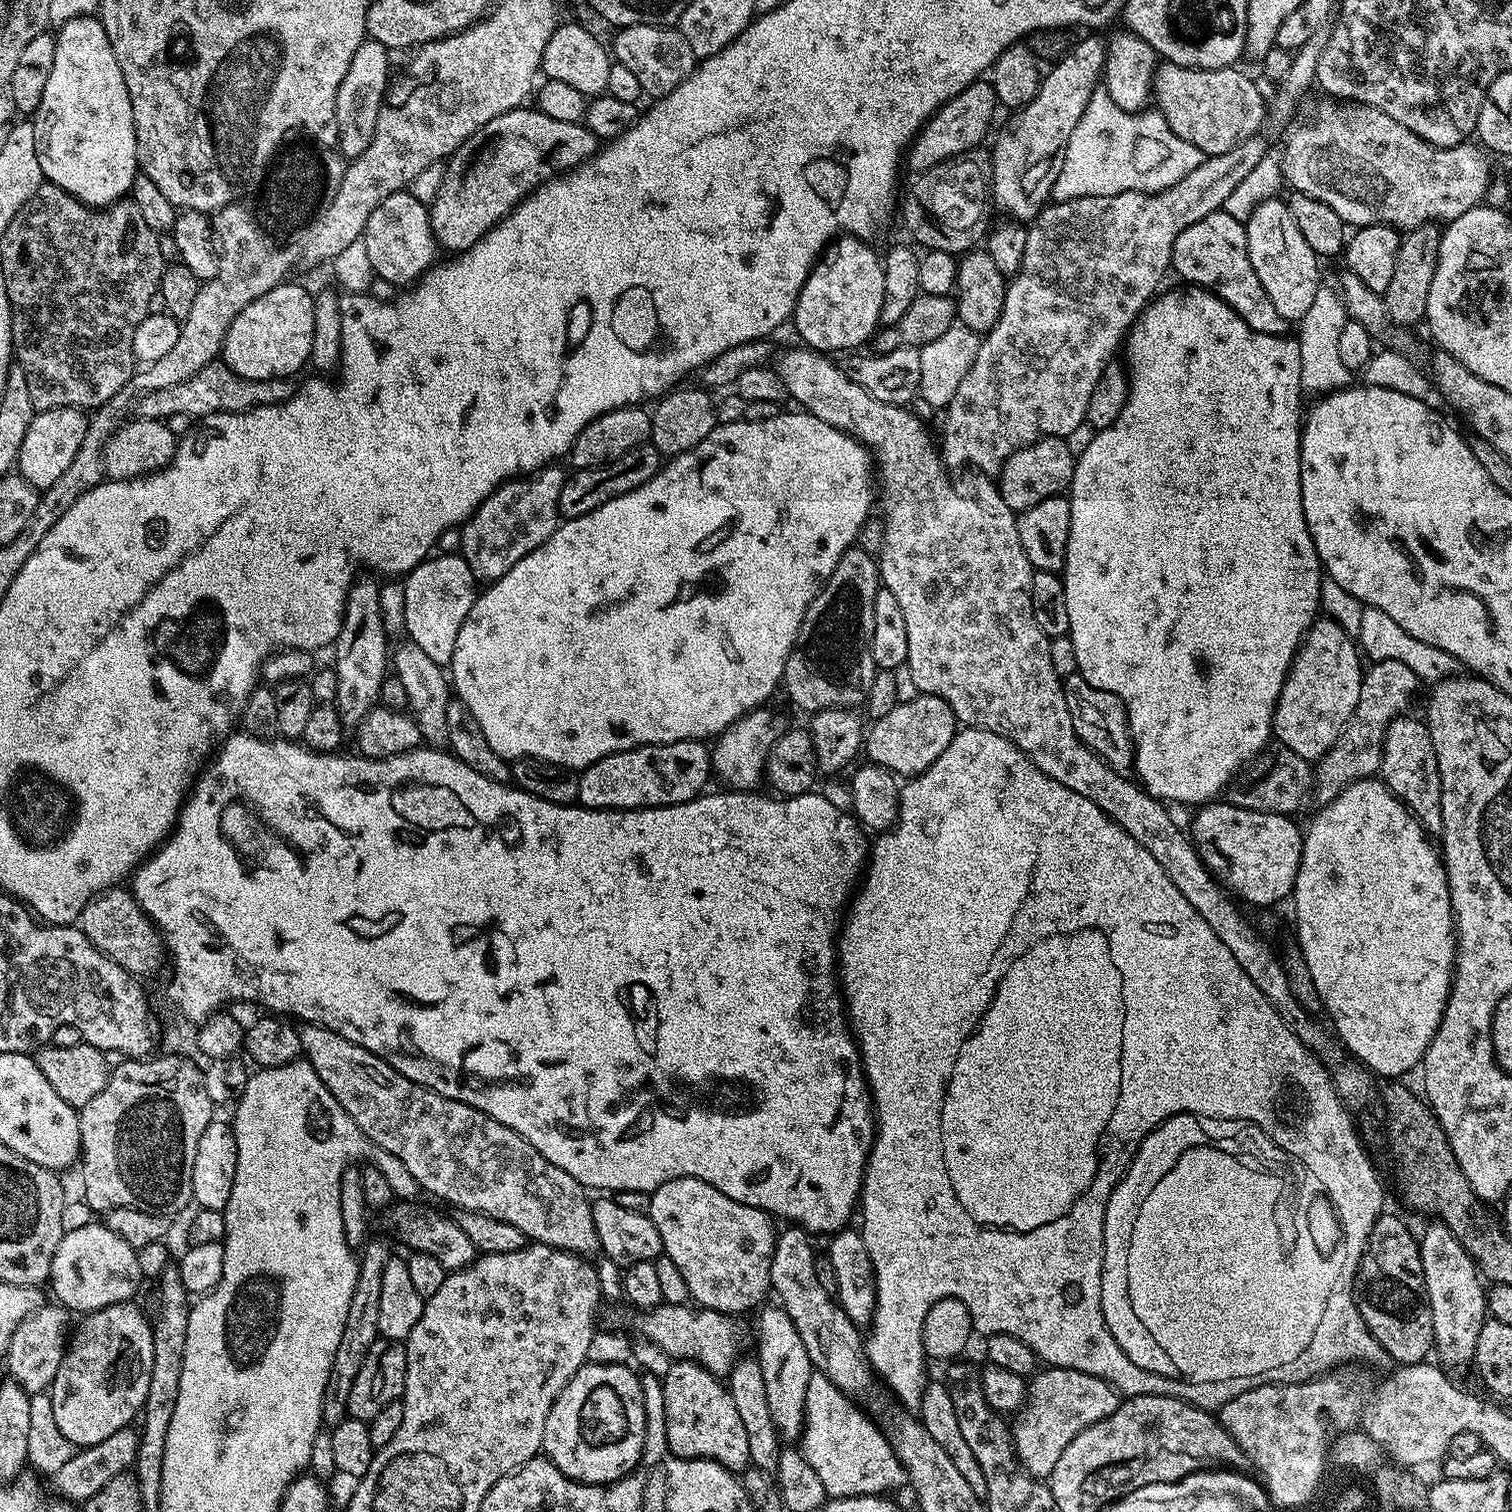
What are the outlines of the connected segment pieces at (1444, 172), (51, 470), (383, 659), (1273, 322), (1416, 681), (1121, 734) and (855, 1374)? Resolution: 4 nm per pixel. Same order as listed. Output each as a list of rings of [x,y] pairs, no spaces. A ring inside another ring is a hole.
[[[1357,103],[1336,107],[1340,108],[1322,113],[1316,124],[1298,129],[1285,142],[1284,156],[1279,157],[1280,168],[1284,171],[1284,184],[1292,187],[1293,193],[1326,202],[1334,214],[1343,218],[1345,225],[1391,224],[1397,230],[1447,222],[1471,208],[1481,207],[1488,194],[1488,185],[1494,180],[1483,147],[1465,142],[1453,148],[1435,148],[1418,138],[1418,134],[1406,130],[1402,122],[1394,122],[1390,114],[1382,114],[1382,110]]]
[[[55,408],[37,412],[30,422],[30,430],[26,430],[26,438],[22,438],[22,450],[15,462],[18,475],[38,490],[54,486],[54,482],[62,478],[66,466],[74,462],[74,454],[78,454],[78,446],[82,446],[87,429],[88,416],[79,408]]]
[[[357,575],[348,587],[340,633],[336,635],[334,641],[334,649],[336,648],[334,667],[338,674],[338,694],[334,707],[345,726],[359,724],[361,718],[371,708],[377,707],[382,682],[390,672],[390,643],[388,644],[390,635],[384,629],[382,612],[379,609],[381,585],[372,581],[371,575],[360,575]]]
[[[1226,210],[1206,214],[1202,222],[1194,222],[1194,226],[1186,226],[1182,234],[1178,234],[1174,242],[1172,251],[1171,271],[1177,272],[1181,276],[1181,281],[1189,285],[1204,288],[1207,292],[1213,292],[1222,302],[1226,302],[1250,326],[1250,330],[1258,330],[1262,334],[1271,336],[1283,336],[1289,331],[1290,321],[1282,318],[1278,310],[1270,303],[1270,298],[1266,298],[1266,290],[1262,290],[1262,282],[1258,282],[1258,274],[1254,274],[1254,266],[1250,266],[1250,254],[1248,253],[1248,243],[1246,242],[1246,230],[1244,224],[1238,218],[1230,218]]]
[[[1377,660],[1371,667],[1364,673],[1358,706],[1354,706],[1354,714],[1344,727],[1344,733],[1315,765],[1314,796],[1324,804],[1334,802],[1334,798],[1338,798],[1346,786],[1359,780],[1371,780],[1380,772],[1386,730],[1392,720],[1411,709],[1408,707],[1416,696],[1416,687],[1421,687],[1422,681],[1414,674],[1414,670],[1410,670],[1410,666],[1402,666],[1402,662]]]
[[[1078,674],[1067,677],[1063,686],[1066,706],[1070,710],[1070,718],[1079,740],[1116,772],[1131,773],[1134,768],[1134,745],[1132,731],[1128,728],[1128,710],[1124,703],[1113,692],[1090,686],[1090,682]]]
[[[788,1226],[776,1237],[774,1254],[770,1262],[771,1291],[781,1308],[790,1314],[806,1354],[810,1354],[813,1369],[825,1376],[839,1392],[844,1392],[857,1402],[872,1400],[876,1396],[878,1377],[868,1362],[861,1329],[843,1312],[833,1293],[822,1290],[814,1274],[817,1253],[808,1245],[809,1233],[799,1226]]]

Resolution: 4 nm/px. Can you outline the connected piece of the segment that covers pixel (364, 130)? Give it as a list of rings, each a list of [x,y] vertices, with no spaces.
[[[366,38],[354,52],[350,67],[335,99],[335,120],[338,122],[336,146],[345,159],[351,160],[362,154],[370,144],[377,125],[377,116],[385,103],[390,76],[390,50],[371,38]]]

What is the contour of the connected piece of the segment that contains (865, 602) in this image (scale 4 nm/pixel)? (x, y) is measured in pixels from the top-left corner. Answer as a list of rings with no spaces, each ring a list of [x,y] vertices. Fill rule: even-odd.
[[[853,546],[842,554],[838,566],[834,566],[828,581],[806,610],[782,681],[783,691],[788,691],[789,698],[805,714],[827,708],[855,709],[865,703],[878,671],[870,646],[874,634],[874,598],[881,586],[877,557]]]

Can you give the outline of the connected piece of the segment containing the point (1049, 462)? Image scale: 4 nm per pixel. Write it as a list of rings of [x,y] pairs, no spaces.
[[[1043,436],[1041,440],[1035,440],[1033,444],[1027,444],[1025,448],[1010,454],[1010,458],[1005,460],[998,473],[1002,502],[1006,502],[1006,506],[1017,514],[1025,512],[1030,506],[1038,506],[1038,502],[1044,498],[1059,496],[1071,485],[1075,468],[1076,460],[1070,454],[1067,439]]]

